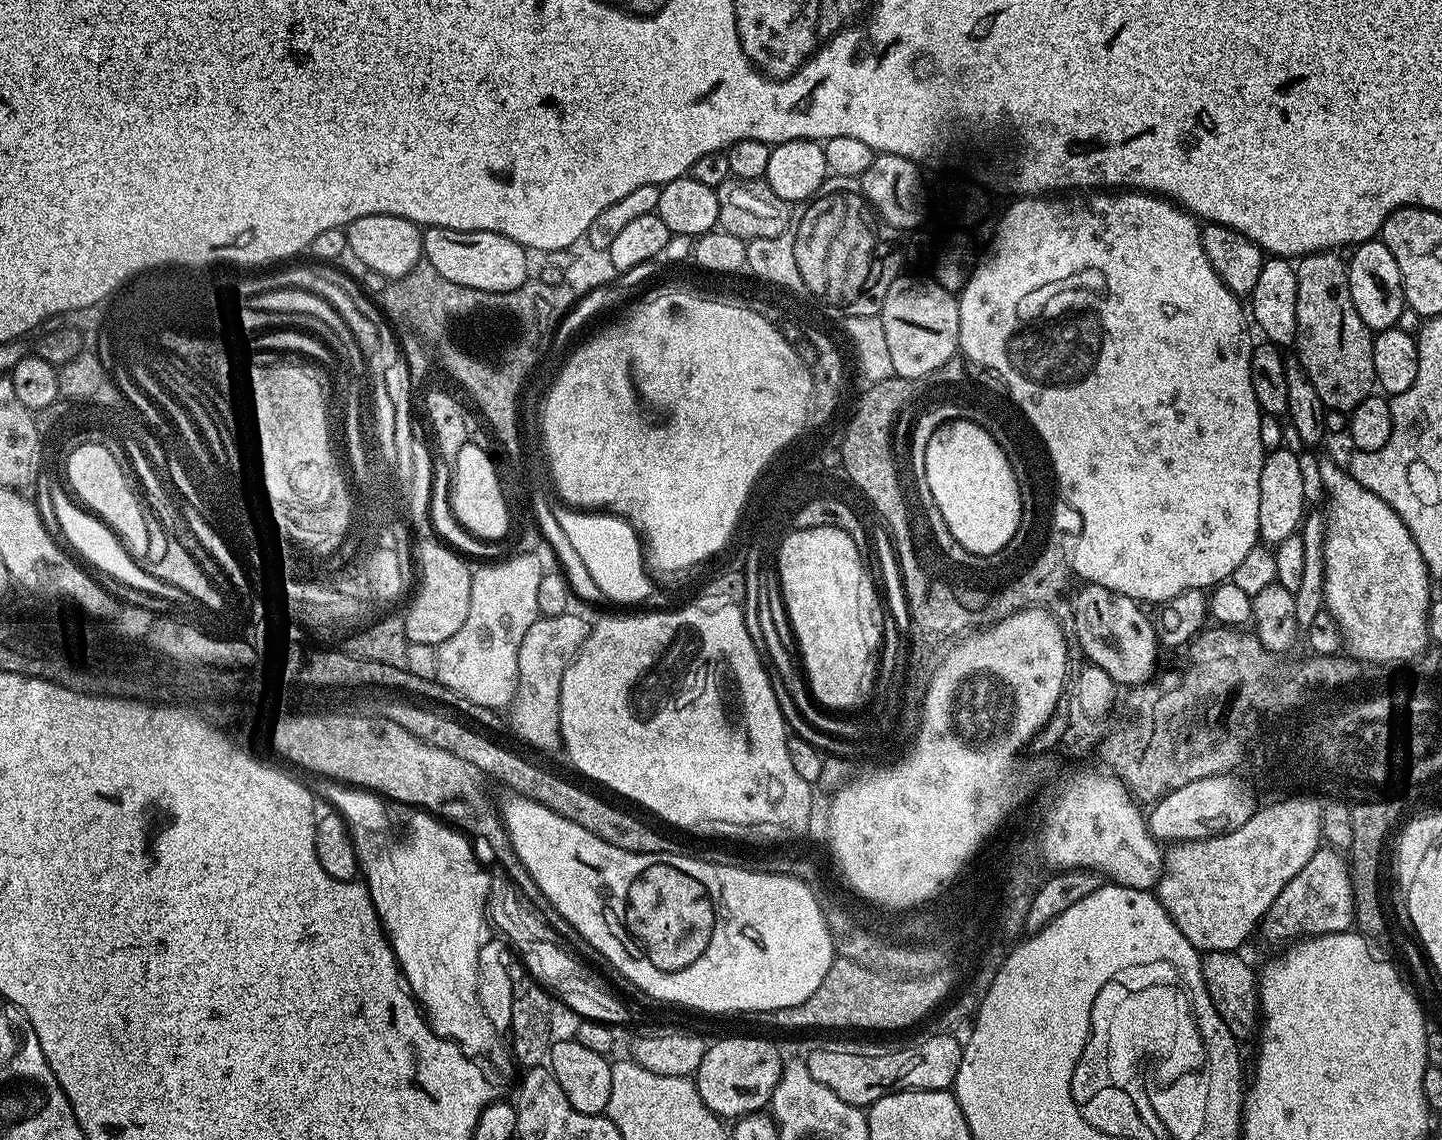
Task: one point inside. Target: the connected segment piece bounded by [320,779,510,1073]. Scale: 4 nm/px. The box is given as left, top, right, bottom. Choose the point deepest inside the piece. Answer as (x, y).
(431, 895)

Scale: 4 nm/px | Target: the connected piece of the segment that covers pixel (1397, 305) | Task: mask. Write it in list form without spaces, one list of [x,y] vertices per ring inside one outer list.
[[[1379,238],[1368,240],[1364,244],[1355,245],[1351,249],[1352,257],[1347,257],[1348,281],[1350,282],[1350,298],[1354,302],[1354,310],[1358,310],[1358,318],[1366,322],[1373,333],[1385,332],[1401,323],[1400,315],[1406,312],[1402,274],[1398,270],[1398,262],[1394,254]]]

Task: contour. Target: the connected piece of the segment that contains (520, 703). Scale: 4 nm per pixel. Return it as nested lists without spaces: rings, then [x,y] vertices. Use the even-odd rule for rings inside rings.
[[[540,616],[526,630],[522,646],[518,650],[518,670],[520,684],[516,687],[512,720],[516,723],[516,732],[528,744],[536,748],[557,748],[562,744],[560,737],[560,691],[564,672],[572,664],[572,659],[580,653],[580,647],[586,642],[590,631],[587,619],[582,622],[570,622],[570,628],[558,634],[556,622],[552,616]]]

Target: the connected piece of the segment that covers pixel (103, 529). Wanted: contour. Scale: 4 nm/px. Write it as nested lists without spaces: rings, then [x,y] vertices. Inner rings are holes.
[[[52,479],[50,482],[50,495],[52,501],[54,501],[54,514],[58,514],[58,526],[62,530],[67,547],[71,549],[85,565],[93,564],[94,567],[92,568],[95,569],[96,572],[110,574],[110,578],[118,578],[118,582],[126,582],[126,586],[134,586],[137,590],[146,590],[150,594],[158,594],[158,598],[166,598],[170,602],[176,602],[176,600],[183,601],[185,599],[182,590],[175,588],[174,585],[170,585],[165,581],[160,581],[154,574],[148,573],[147,570],[144,569],[143,563],[135,560],[135,558],[125,550],[124,543],[122,543],[98,517],[92,515],[87,508],[81,506],[73,499],[69,489],[61,479]]]

